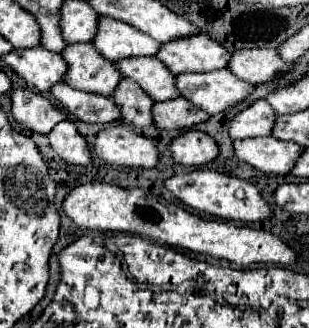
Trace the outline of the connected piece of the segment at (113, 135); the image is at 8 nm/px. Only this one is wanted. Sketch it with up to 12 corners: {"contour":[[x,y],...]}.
{"contour":[[125,125],[95,137],[107,163],[153,169],[157,145]]}

